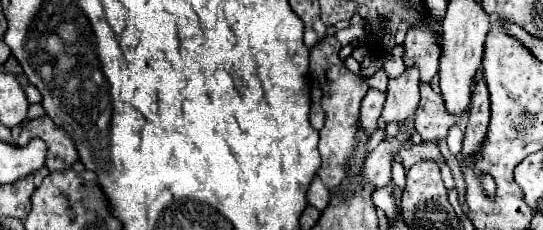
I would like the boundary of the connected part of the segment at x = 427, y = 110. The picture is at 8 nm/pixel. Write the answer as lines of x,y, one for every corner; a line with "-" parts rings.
420,85
420,107
416,111
418,133
422,141
440,141
446,139
448,129
460,121
462,115
470,113
466,107
460,115
454,115
446,109
442,95
436,95
430,85

